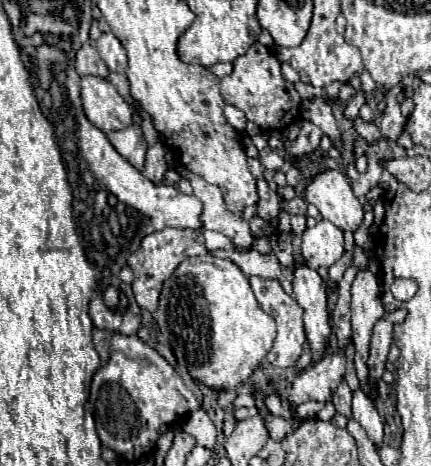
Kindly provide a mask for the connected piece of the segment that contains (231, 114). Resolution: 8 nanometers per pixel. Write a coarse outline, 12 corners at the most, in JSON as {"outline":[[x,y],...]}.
{"outline":[[226,106],[224,114],[228,122],[244,132],[246,116],[236,106]]}

